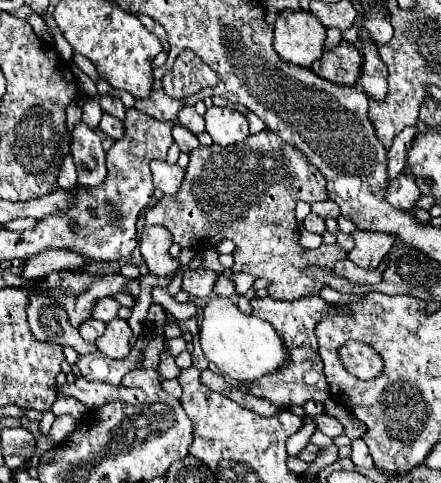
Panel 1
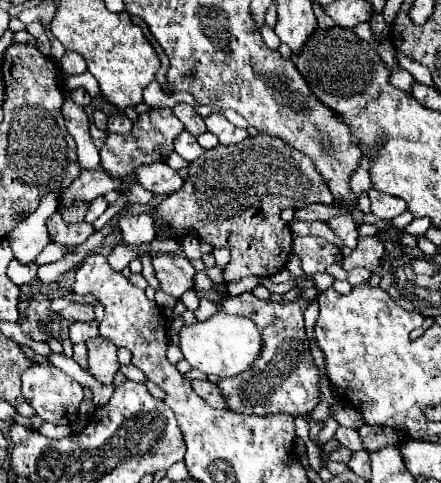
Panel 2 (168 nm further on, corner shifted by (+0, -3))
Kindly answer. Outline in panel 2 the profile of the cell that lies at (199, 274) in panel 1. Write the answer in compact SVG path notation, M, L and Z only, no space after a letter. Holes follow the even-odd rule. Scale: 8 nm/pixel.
M156 255L154 271L162 285L162 291L180 299L186 291L194 289L194 267L182 255Z

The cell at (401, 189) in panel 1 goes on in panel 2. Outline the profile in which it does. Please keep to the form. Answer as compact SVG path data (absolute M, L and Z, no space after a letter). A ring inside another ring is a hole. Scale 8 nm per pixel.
M370 189L368 195L370 195L370 201L372 201L370 211L376 217L380 217L380 219L394 219L396 215L406 211L404 199L396 199L392 195L384 195L384 193L376 191L376 189Z

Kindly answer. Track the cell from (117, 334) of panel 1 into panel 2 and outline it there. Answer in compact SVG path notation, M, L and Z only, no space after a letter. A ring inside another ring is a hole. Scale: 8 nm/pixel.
M98 335L96 339L90 339L86 343L88 347L88 367L90 373L100 381L100 383L112 383L116 371L120 369L118 363L118 347L110 341Z

